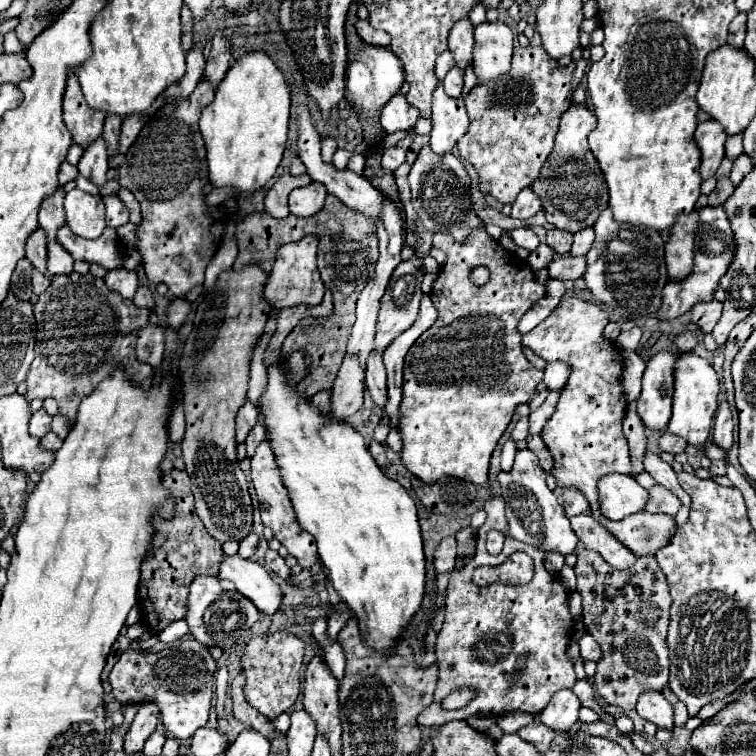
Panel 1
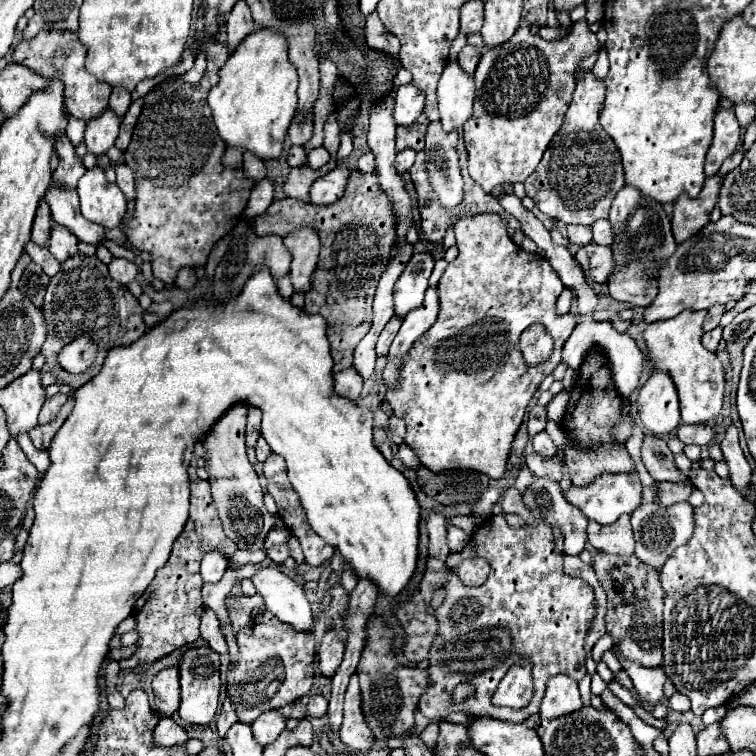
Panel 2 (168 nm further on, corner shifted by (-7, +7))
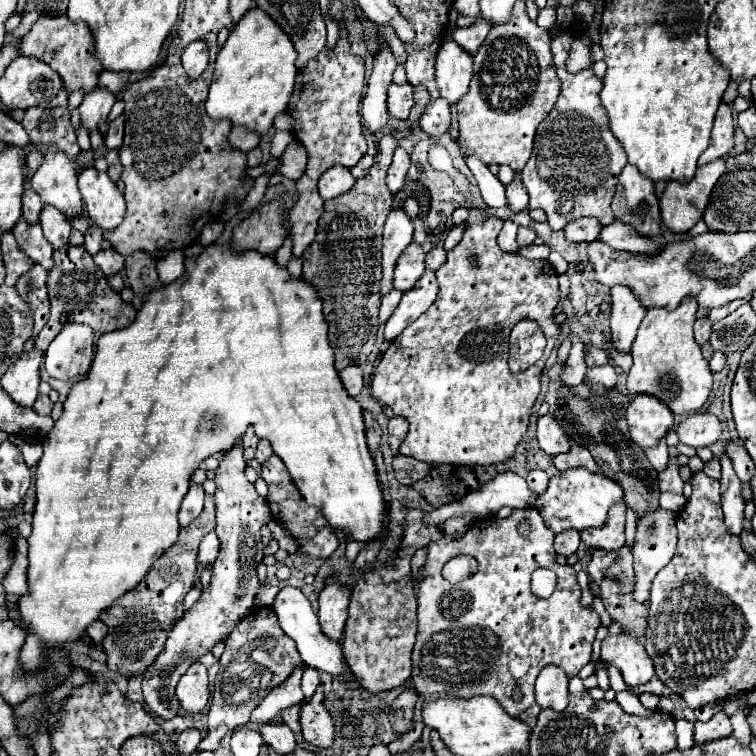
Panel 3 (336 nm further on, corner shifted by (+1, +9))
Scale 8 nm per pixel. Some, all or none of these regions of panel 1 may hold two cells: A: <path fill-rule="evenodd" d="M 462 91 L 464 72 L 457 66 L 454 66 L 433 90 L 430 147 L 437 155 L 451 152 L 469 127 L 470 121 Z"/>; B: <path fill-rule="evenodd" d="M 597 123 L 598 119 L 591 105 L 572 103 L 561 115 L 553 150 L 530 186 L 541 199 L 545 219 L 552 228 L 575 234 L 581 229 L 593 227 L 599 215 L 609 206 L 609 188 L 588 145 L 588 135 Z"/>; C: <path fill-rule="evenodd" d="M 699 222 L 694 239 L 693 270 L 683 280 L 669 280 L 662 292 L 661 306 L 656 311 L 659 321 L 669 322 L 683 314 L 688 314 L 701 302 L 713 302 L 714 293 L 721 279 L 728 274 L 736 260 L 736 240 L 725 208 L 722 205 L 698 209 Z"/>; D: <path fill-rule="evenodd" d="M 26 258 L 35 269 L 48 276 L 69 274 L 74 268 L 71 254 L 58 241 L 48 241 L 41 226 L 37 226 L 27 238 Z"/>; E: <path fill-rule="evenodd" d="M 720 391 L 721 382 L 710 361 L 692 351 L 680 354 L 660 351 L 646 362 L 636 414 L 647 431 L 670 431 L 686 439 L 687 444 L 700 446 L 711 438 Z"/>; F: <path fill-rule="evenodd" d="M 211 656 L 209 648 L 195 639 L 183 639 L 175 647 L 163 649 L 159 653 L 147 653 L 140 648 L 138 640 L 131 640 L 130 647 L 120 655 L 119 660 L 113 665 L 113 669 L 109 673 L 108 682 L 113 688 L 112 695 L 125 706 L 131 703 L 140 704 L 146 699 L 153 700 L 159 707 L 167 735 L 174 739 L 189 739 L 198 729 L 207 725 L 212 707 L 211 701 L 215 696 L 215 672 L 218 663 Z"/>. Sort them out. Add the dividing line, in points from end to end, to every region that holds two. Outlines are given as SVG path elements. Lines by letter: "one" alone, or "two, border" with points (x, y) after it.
A: two, border (442, 81), (443, 88), (450, 95), (461, 97)
B: one
C: one
D: two, border (48, 241), (46, 243), (46, 272)
E: two, border (678, 354), (673, 363), (671, 415), (666, 424), (666, 429)
F: one

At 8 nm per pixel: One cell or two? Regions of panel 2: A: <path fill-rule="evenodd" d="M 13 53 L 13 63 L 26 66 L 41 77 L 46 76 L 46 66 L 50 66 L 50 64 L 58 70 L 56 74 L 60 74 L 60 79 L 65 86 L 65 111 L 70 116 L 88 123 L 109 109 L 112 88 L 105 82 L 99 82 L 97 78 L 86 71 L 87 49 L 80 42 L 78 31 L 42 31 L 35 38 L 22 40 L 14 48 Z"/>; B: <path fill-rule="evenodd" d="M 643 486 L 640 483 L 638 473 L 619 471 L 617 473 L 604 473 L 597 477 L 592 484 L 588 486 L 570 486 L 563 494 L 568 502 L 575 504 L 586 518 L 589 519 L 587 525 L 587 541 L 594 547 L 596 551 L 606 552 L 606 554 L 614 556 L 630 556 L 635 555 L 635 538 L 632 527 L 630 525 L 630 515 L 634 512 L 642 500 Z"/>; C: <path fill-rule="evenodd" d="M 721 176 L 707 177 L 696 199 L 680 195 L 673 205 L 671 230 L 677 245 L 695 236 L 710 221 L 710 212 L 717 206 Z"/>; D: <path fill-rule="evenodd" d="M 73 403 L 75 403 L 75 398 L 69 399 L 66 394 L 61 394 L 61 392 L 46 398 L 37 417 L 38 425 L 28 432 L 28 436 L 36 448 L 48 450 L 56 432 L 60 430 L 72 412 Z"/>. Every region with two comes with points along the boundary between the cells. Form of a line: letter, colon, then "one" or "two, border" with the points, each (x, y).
A: one
B: two, border (629, 515), (620, 515), (606, 525), (595, 520), (589, 520)
C: one
D: two, border (69, 399), (50, 421), (38, 424)

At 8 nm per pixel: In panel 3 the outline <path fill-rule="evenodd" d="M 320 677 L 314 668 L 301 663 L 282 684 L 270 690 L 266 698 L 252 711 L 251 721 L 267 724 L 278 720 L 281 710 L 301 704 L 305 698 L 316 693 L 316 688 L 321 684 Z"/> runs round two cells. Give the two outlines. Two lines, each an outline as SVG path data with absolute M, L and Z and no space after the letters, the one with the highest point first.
M301 663L282 684L276 686L276 689L270 690L266 698L252 711L251 721L258 724L276 721L281 710L301 704L305 700L301 689L304 669L306 669L306 665Z
M306 667L301 680L301 689L305 698L309 698L316 693L316 688L321 684L321 676L314 668Z

